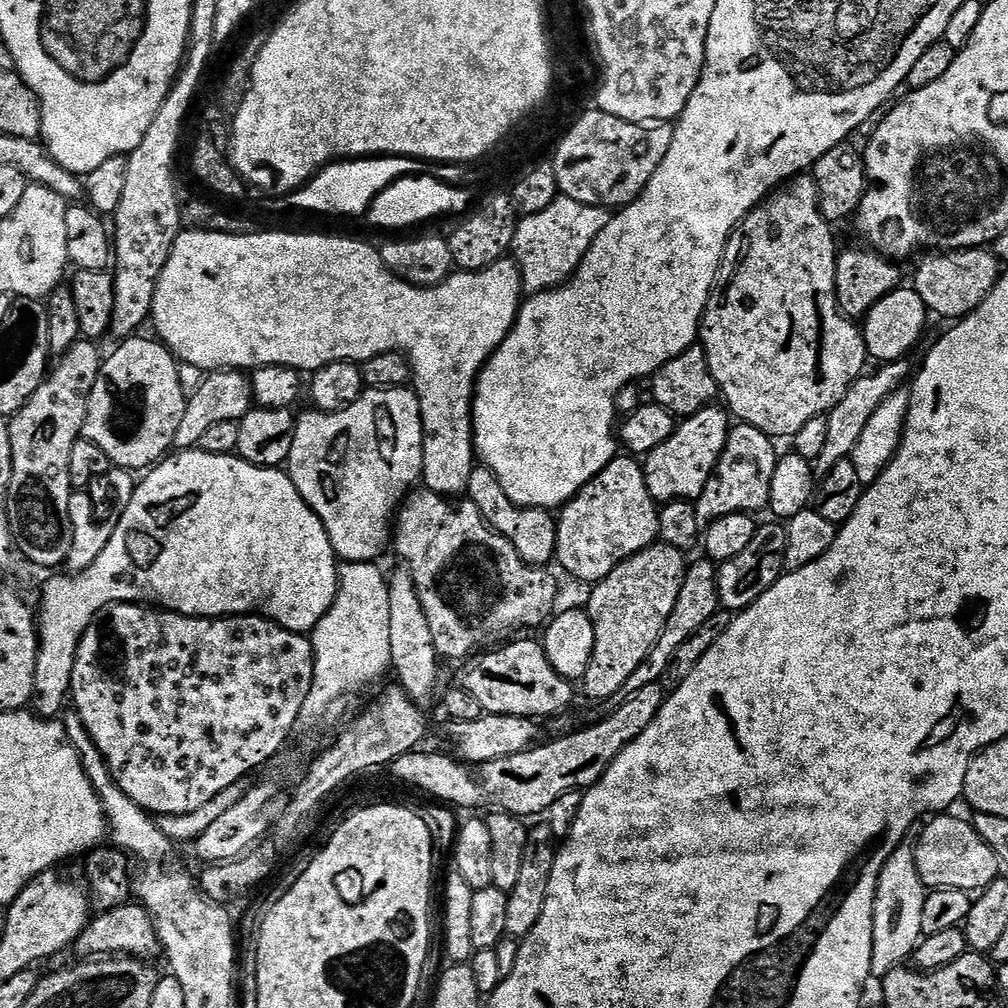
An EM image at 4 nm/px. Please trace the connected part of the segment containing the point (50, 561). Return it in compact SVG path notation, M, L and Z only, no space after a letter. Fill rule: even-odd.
M86 339L77 340L74 346L70 346L66 351L59 353L60 360L51 365L50 371L44 377L43 382L38 386L38 390L34 390L34 394L24 405L20 407L20 411L15 416L11 417L8 429L10 430L10 450L12 451L12 477L10 478L10 486L8 487L8 521L10 522L10 530L16 539L18 550L24 556L25 561L29 565L37 564L40 568L52 568L48 570L56 570L56 568L65 563L72 545L72 527L70 526L70 498L73 494L73 486L70 482L70 450L74 450L74 442L81 439L84 423L88 417L88 403L90 402L90 394L94 390L94 382L100 373L100 365L102 363L102 355L96 349L97 345L93 341Z

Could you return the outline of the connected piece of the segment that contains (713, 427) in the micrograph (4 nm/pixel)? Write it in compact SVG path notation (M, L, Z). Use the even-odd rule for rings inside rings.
M716 407L703 408L698 414L681 419L670 438L643 457L646 490L650 490L652 499L661 505L672 500L695 502L702 490L706 490L706 482L710 482L710 474L714 474L718 458L726 446L730 427L729 413L723 407Z

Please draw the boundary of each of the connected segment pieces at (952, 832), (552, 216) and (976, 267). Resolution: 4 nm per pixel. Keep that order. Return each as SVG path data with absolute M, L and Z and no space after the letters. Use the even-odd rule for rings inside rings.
M952 814L933 815L927 821L929 824L919 829L920 841L915 841L914 851L920 880L928 890L953 888L969 894L979 893L1001 875L1000 859L976 833L971 822L948 815Z
M563 194L557 195L546 210L523 217L516 225L511 255L520 265L525 293L547 292L568 283L586 258L586 250L594 246L594 238L606 230L609 219L609 209L574 202L574 198Z
M984 246L925 256L928 257L916 268L916 293L933 317L945 316L948 322L955 322L970 315L991 294L1002 275L1001 261Z

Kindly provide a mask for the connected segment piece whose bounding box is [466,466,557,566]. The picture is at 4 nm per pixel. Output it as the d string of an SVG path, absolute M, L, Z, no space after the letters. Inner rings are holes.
M487 466L473 467L466 496L476 503L485 522L495 532L506 537L514 550L518 550L526 564L548 566L553 563L556 554L557 517L551 511L543 508L523 508L510 502L510 498L506 498L506 490L502 490L502 482L498 482L496 475Z

